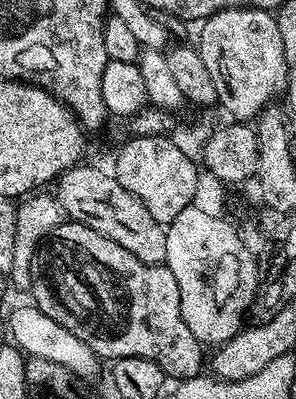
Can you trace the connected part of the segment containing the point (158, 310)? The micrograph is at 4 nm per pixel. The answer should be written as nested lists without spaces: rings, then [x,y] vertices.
[[[64,222],[56,226],[35,249],[31,263],[30,295],[35,295],[33,304],[45,315],[75,334],[89,350],[107,362],[121,358],[149,358],[161,366],[164,377],[172,381],[188,380],[200,375],[205,368],[204,345],[193,338],[185,318],[181,316],[181,290],[177,290],[177,278],[166,263],[146,264],[141,258],[133,258],[125,246],[117,246],[113,238],[97,234],[84,224]]]

